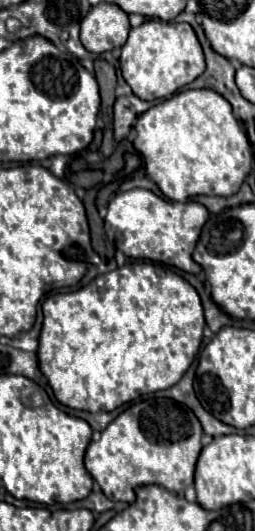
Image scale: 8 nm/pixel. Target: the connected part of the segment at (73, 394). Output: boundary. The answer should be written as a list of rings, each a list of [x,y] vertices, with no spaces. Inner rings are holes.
[[[133,262],[99,274],[75,292],[49,296],[43,308],[45,320],[37,350],[39,368],[63,406],[85,412],[111,412],[143,394],[177,384],[201,346],[205,326],[197,290],[173,270],[153,262]]]

